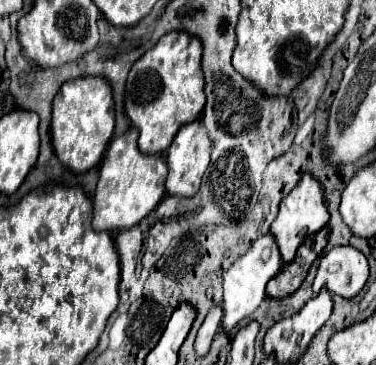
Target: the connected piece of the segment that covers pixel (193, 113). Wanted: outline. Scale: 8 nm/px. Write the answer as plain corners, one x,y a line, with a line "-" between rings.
172,31
132,65
126,81
126,115
140,131
140,153
152,155
168,149
178,127
200,117
206,103
200,59
202,41
190,33

